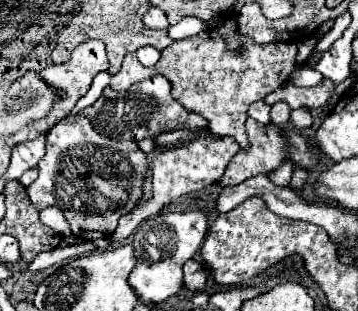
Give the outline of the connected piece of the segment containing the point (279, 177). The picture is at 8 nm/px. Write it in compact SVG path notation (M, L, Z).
M285 158L271 174L269 174L269 180L275 182L277 186L287 186L291 182L291 174L293 170L297 168L297 164L291 160L291 158Z

